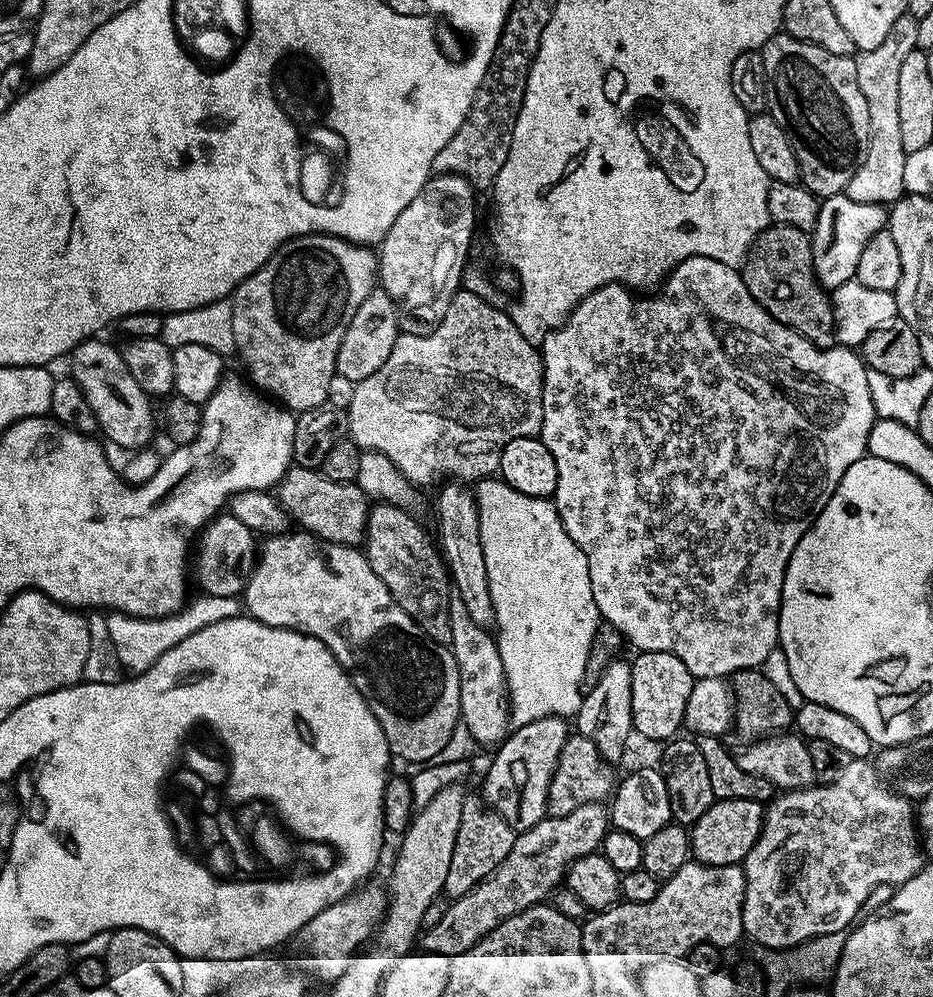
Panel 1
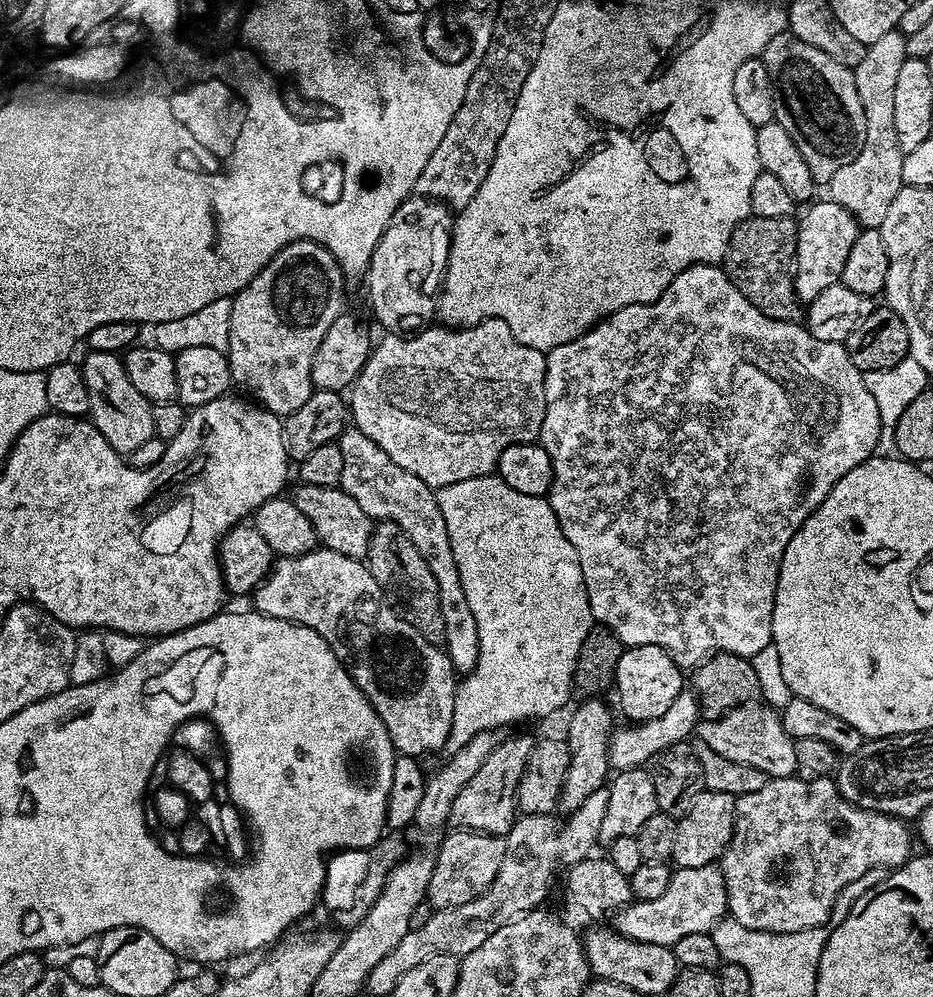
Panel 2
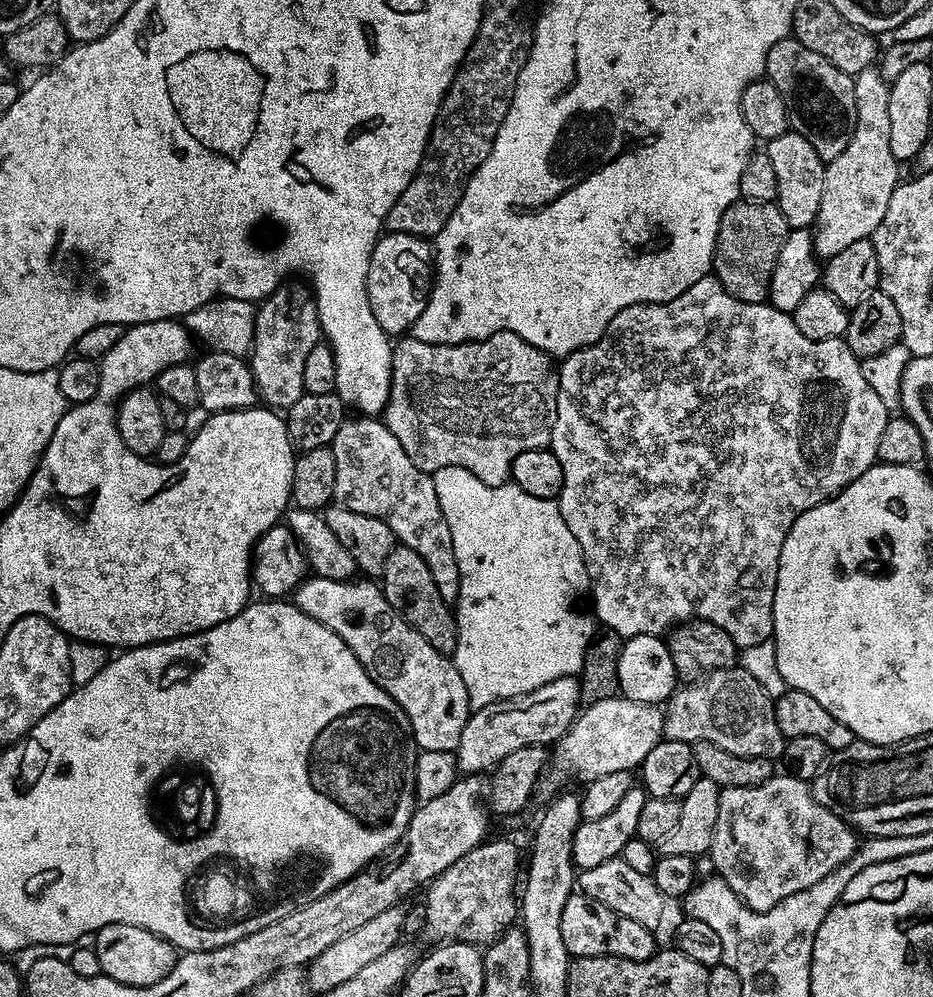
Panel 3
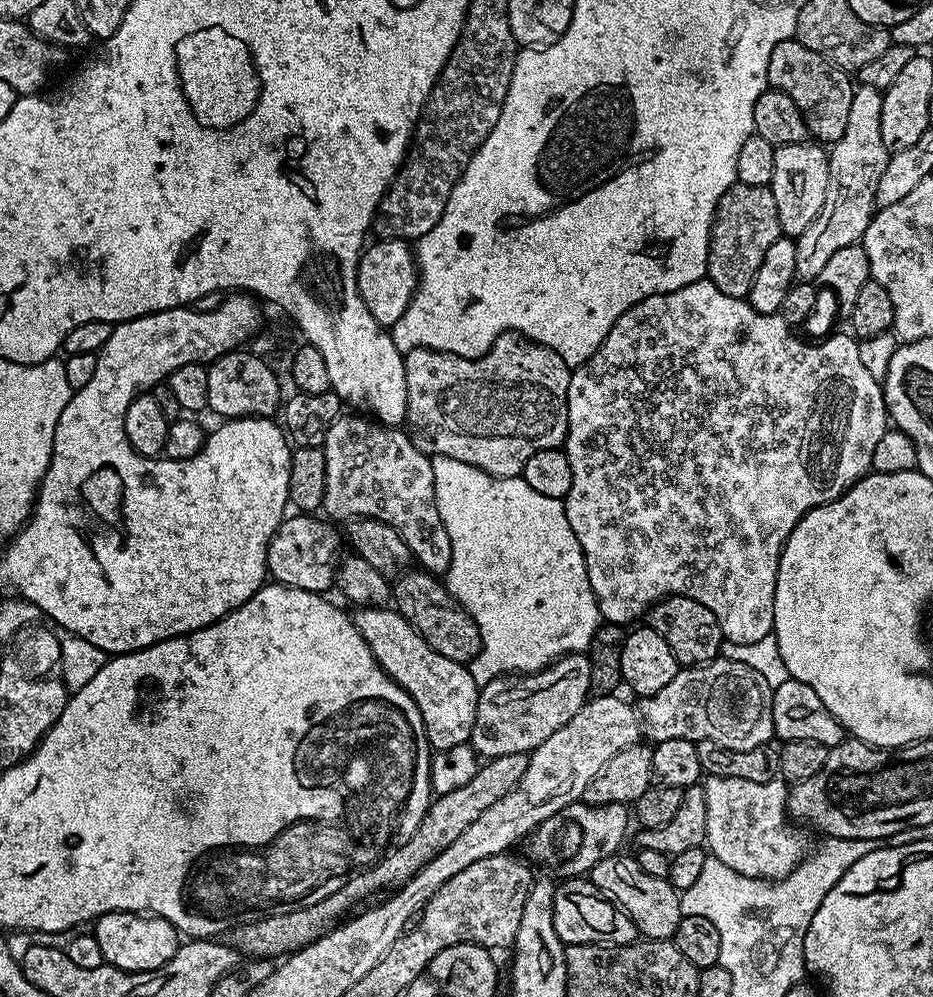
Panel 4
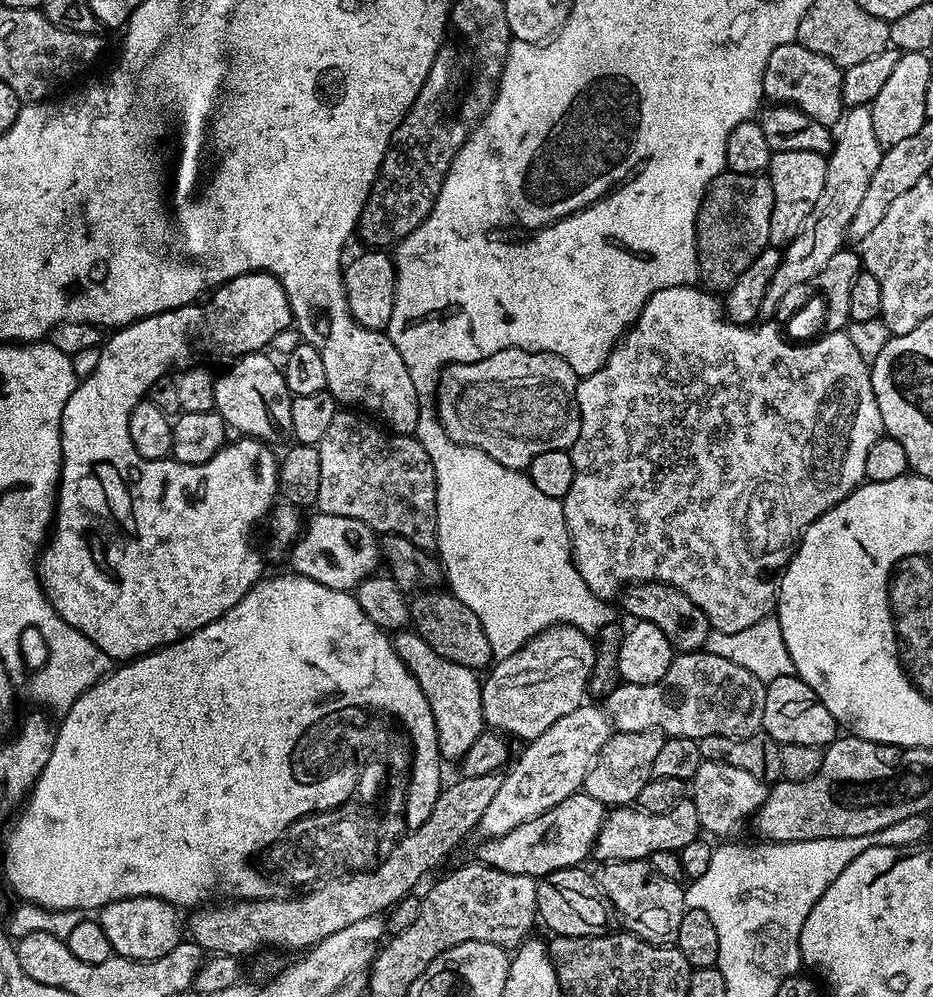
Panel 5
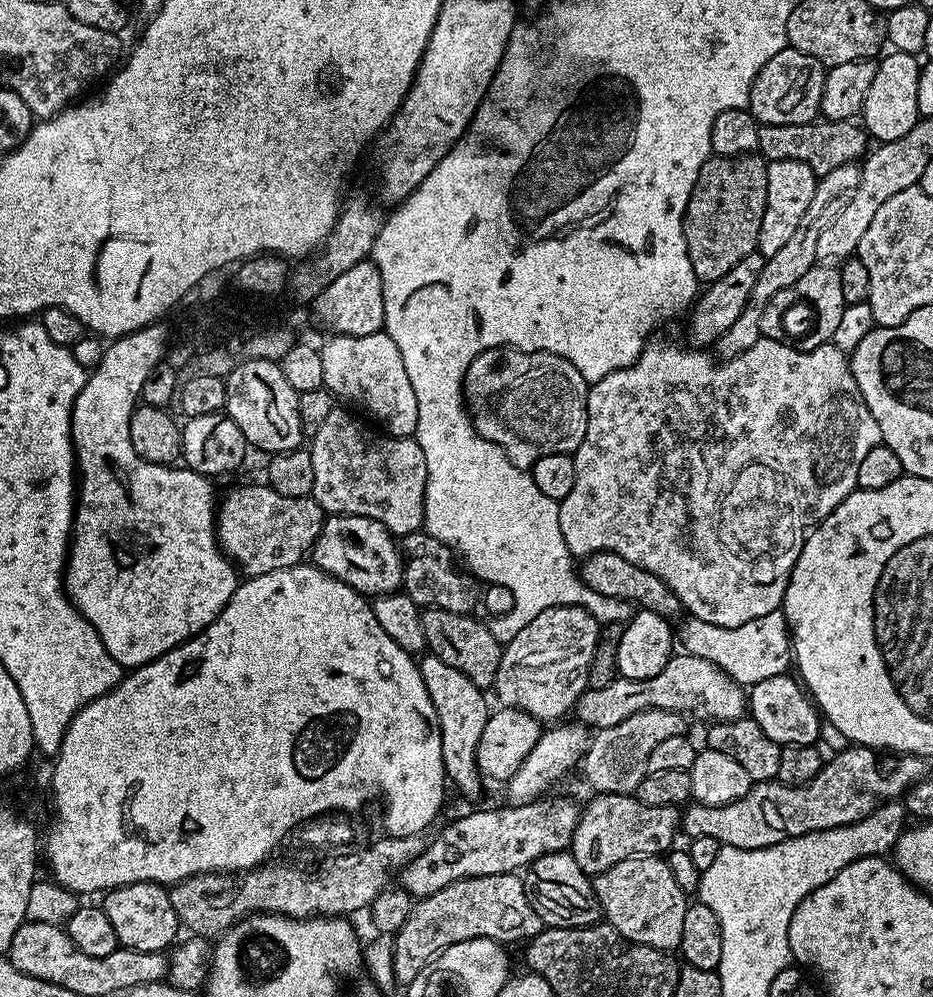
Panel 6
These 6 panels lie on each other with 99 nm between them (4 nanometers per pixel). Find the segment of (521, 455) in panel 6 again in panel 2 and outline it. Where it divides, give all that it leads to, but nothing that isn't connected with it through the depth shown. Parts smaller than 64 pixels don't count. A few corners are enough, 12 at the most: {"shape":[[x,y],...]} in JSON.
{"shape":[[501,320],[375,341],[350,420],[434,490],[539,441]]}

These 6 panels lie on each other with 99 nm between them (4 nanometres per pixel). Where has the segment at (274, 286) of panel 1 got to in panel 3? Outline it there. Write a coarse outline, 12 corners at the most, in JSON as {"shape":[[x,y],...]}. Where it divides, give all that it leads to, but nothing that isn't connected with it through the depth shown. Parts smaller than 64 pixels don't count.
{"shape":[[285,282],[259,301],[259,399],[287,410],[321,343],[316,297]]}

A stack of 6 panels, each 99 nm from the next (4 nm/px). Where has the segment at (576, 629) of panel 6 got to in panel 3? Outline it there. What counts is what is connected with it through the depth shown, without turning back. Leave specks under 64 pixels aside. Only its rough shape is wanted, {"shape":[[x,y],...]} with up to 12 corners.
{"shape":[[567,676],[475,709],[458,738],[464,774],[522,746],[555,745],[576,719]]}

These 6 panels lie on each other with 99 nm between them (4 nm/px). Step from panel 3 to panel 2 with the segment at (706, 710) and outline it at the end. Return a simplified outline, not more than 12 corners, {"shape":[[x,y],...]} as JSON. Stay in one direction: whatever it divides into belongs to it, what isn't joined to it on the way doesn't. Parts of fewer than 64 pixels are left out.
{"shape":[[741,704],[701,719],[698,739],[769,778],[796,775],[780,712]]}

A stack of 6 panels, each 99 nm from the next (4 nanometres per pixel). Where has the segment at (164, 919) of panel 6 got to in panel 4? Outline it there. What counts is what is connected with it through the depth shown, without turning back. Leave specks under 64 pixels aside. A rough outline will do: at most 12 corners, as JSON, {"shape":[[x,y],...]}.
{"shape":[[139,912],[96,917],[106,964],[158,970],[178,954],[169,920]]}

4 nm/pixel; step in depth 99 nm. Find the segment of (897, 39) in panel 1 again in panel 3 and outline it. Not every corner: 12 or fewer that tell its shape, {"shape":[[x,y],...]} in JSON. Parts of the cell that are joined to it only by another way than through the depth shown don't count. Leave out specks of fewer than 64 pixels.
{"shape":[[854,77],[850,146],[827,161],[812,244],[866,240],[901,183],[890,84]]}

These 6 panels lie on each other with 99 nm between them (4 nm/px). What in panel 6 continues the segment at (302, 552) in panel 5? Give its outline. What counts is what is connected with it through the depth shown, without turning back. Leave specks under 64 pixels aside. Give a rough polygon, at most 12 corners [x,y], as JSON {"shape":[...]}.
{"shape":[[329,515],[310,560],[372,598],[401,591],[405,557],[374,518]]}

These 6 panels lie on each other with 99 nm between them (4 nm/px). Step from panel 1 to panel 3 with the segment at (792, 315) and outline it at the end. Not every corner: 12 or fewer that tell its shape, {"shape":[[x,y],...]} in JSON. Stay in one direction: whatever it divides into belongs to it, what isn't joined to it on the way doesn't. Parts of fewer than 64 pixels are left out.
{"shape":[[741,198],[720,219],[712,272],[765,303],[789,231],[782,210]]}

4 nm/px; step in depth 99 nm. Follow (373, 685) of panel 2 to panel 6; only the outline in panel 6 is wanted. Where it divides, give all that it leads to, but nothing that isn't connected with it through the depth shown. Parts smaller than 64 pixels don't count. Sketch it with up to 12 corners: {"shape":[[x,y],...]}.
{"shape":[[442,658],[418,660],[434,702],[445,777],[480,792],[485,693]]}

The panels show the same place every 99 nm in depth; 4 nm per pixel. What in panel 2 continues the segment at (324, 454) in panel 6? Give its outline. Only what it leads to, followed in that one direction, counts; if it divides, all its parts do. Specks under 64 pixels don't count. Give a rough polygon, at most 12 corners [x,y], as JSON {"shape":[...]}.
{"shape":[[345,427],[339,487],[397,524],[438,582],[443,647],[478,662],[462,574],[436,492]]}

